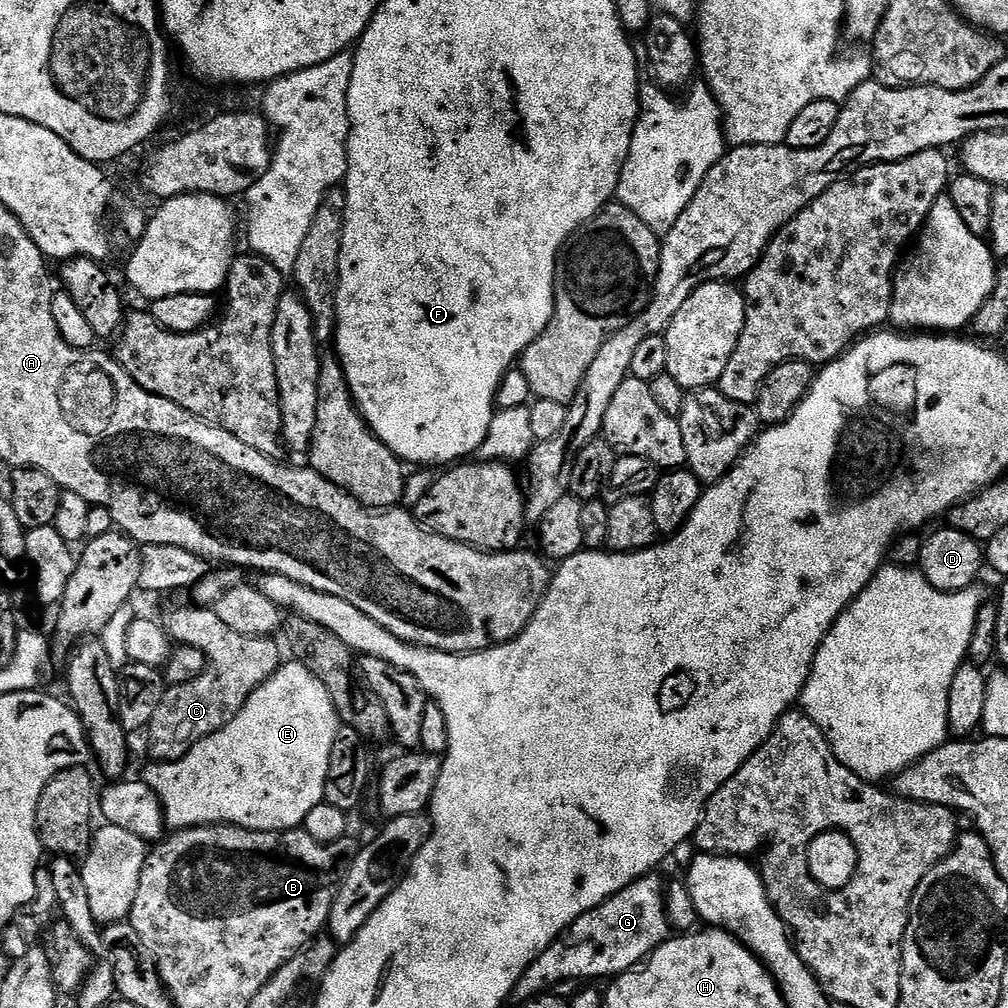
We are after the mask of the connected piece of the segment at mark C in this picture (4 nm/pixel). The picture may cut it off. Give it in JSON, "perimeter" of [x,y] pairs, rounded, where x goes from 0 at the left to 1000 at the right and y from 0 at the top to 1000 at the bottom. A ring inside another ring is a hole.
{"perimeter":[[[206,601],[175,603],[161,612],[161,620],[176,640],[195,643],[202,647],[204,662],[192,677],[164,682],[161,696],[145,723],[147,746],[152,755],[172,758],[179,754],[200,732],[220,724],[244,700],[244,692],[256,685],[275,665],[280,652],[273,634],[265,631],[245,631],[228,625],[220,613]]]}

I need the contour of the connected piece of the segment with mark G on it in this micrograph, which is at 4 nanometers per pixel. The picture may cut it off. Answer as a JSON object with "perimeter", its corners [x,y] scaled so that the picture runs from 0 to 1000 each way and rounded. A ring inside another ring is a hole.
{"perimeter":[[[644,867],[621,879],[589,903],[577,907],[518,966],[510,985],[513,993],[528,992],[543,985],[560,971],[591,974],[594,968],[610,970],[626,964],[646,948],[654,937],[664,932],[661,881],[651,867]]]}

